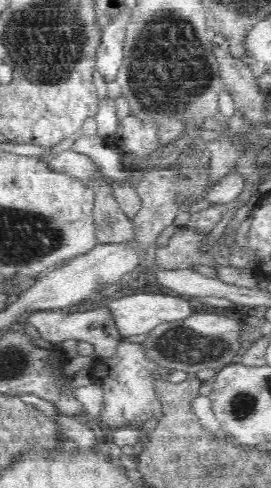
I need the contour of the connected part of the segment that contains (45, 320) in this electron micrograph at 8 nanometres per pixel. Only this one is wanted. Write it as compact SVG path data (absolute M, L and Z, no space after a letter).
M106 304L97 309L86 312L78 311L73 314L62 313L62 311L39 310L27 314L25 319L38 329L41 340L55 345L66 339L88 341L94 345L95 357L97 355L99 357L111 357L115 353L119 339L123 338L117 329L113 312Z

